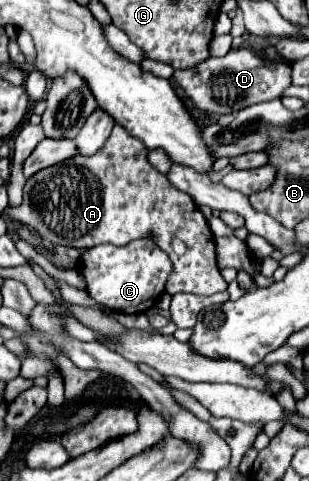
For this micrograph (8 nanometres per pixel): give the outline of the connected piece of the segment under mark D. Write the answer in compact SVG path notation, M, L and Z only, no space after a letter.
M235 49L235 51L229 51L225 57L211 57L211 59L201 61L197 67L175 71L173 81L179 87L183 87L183 91L193 99L193 103L203 113L225 115L225 113L233 113L233 111L239 111L243 107L249 107L249 105L255 105L255 103L261 103L261 101L271 101L271 99L281 97L283 89L287 89L291 85L291 67L285 65L285 63L269 63L269 61L257 57L249 49Z

